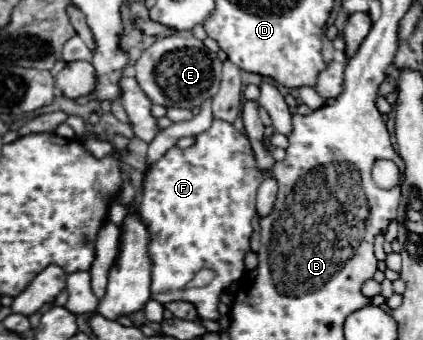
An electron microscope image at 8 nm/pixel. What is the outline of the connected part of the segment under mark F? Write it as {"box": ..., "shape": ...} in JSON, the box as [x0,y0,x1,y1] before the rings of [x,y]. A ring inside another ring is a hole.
{"box":[140,119,264,321],"shape":[[[214,119],[212,127],[208,131],[204,131],[202,135],[196,137],[196,143],[188,149],[178,149],[178,147],[172,147],[160,161],[156,161],[148,173],[146,173],[146,179],[144,179],[144,199],[142,199],[142,205],[140,205],[140,219],[142,223],[148,227],[148,233],[150,233],[150,243],[148,243],[148,253],[150,253],[150,263],[152,263],[152,299],[158,299],[160,303],[170,303],[170,301],[190,301],[196,305],[198,309],[198,315],[202,319],[212,319],[212,321],[218,321],[220,319],[220,313],[218,313],[218,301],[220,301],[220,293],[232,285],[234,281],[238,281],[244,273],[244,255],[250,251],[250,235],[252,235],[252,217],[256,213],[256,189],[258,185],[264,181],[264,175],[258,171],[256,167],[256,161],[254,161],[254,153],[252,153],[252,147],[250,147],[250,139],[236,131],[230,123],[222,121],[222,119]],[[200,269],[212,269],[216,273],[216,277],[210,281],[210,285],[206,287],[186,287],[192,277],[200,271]]]}

